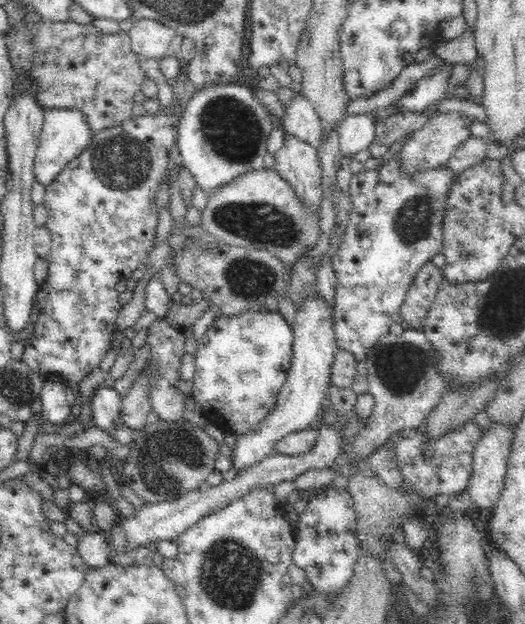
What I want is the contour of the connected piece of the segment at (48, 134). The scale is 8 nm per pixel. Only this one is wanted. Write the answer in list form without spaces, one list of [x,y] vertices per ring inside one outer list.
[[[47,109],[43,112],[45,115],[35,157],[34,173],[35,181],[46,187],[54,181],[55,177],[58,177],[69,161],[86,149],[93,133],[80,110]]]

